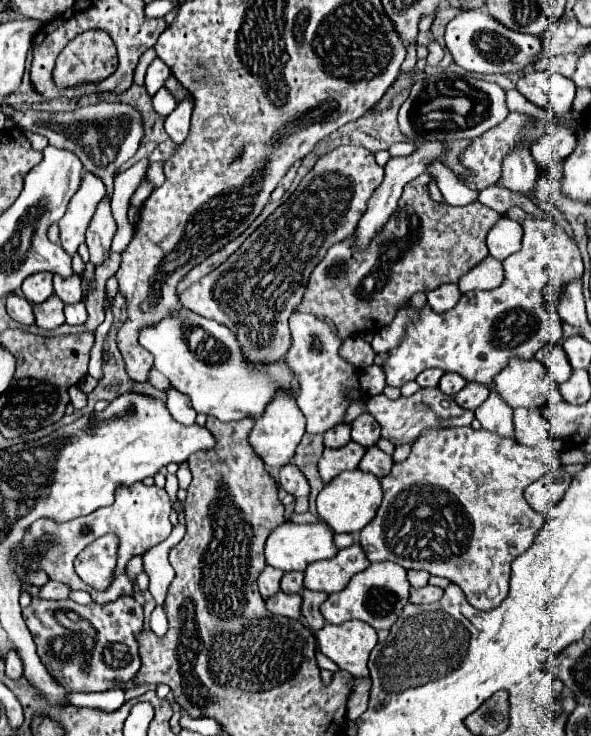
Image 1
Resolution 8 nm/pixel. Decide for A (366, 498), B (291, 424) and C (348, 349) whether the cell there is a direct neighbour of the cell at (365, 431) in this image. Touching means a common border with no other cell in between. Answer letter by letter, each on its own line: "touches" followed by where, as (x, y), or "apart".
A: apart
B: apart
C: apart

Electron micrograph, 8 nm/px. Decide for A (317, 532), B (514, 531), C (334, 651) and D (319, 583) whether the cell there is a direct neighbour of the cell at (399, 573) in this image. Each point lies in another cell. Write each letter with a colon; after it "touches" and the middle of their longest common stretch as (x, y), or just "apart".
A: apart
B: touches (392, 561)
C: touches (353, 619)
D: touches (350, 579)

